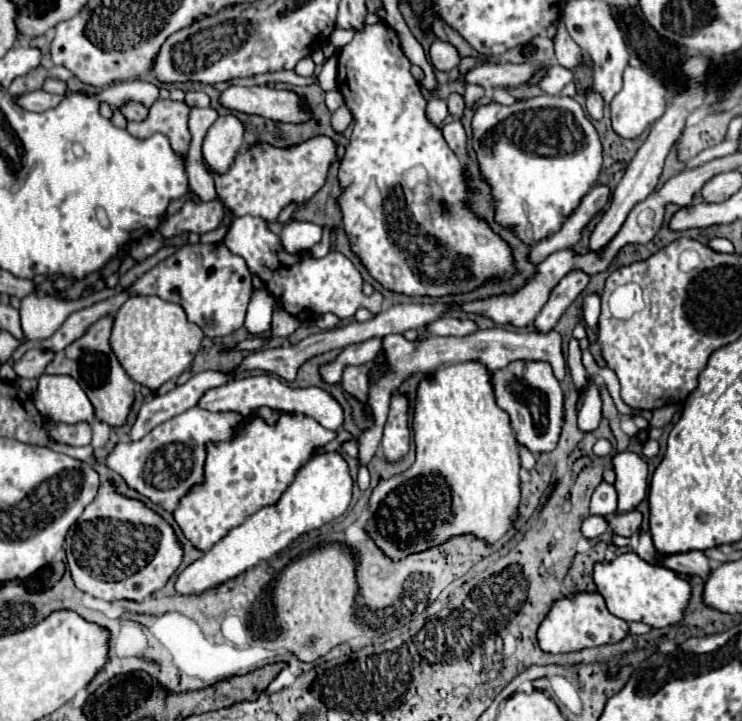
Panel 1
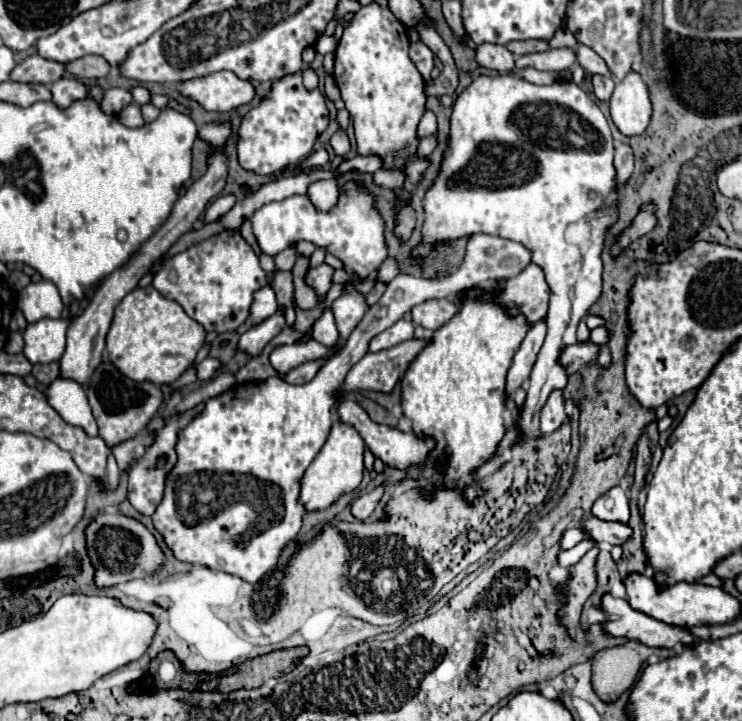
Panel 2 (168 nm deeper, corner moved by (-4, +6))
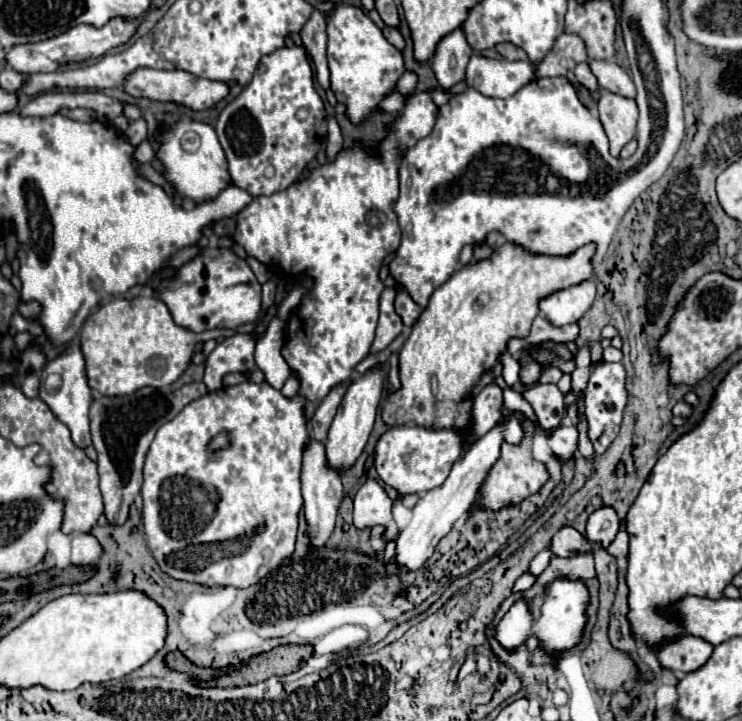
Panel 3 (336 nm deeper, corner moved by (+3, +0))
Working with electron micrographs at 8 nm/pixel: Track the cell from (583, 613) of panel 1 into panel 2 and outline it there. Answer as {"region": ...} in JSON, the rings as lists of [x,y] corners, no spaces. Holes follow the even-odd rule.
{"region":[[[610,593],[602,595],[600,611],[606,615],[618,617],[618,619],[608,619],[602,623],[604,633],[610,637],[628,637],[648,647],[674,647],[674,643],[678,641],[692,645],[694,641],[688,629],[666,625],[640,611],[634,611],[624,599],[612,597]]]}

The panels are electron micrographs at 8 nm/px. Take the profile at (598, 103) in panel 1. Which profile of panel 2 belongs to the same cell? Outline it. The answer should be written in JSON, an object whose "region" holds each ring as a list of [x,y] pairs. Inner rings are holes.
{"region":[[[594,75],[592,77],[592,85],[594,85],[594,95],[600,101],[608,101],[612,91],[614,91],[614,79],[612,77],[604,77],[604,75]]]}

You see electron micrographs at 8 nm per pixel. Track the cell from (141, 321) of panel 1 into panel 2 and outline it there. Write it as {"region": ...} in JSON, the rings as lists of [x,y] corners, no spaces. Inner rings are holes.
{"region":[[[136,287],[114,309],[112,327],[106,337],[106,351],[120,373],[132,381],[164,385],[176,381],[190,367],[204,345],[204,337],[204,327],[190,319],[180,303],[162,297],[154,287]]]}

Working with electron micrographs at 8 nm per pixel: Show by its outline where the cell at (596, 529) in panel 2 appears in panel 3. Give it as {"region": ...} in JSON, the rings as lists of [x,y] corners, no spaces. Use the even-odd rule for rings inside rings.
{"region":[[[561,527],[551,539],[551,553],[557,557],[571,557],[577,553],[591,553],[591,543],[573,527]]]}

